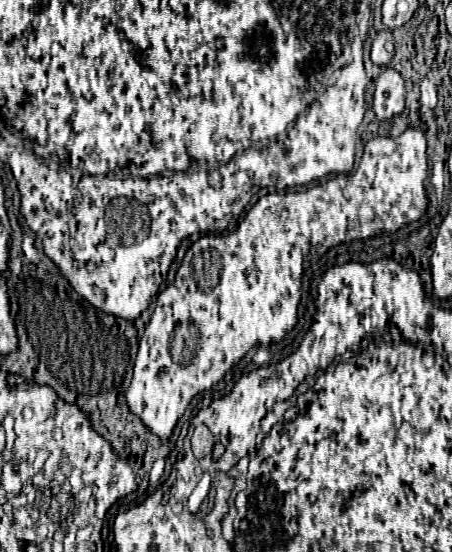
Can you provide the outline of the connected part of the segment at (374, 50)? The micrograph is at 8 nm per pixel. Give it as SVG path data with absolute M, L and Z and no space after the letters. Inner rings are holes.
M383 30L383 32L379 32L375 36L373 46L371 46L371 60L373 60L373 64L377 64L377 66L389 64L389 60L393 58L391 42L393 42L393 36L391 36L389 30Z

